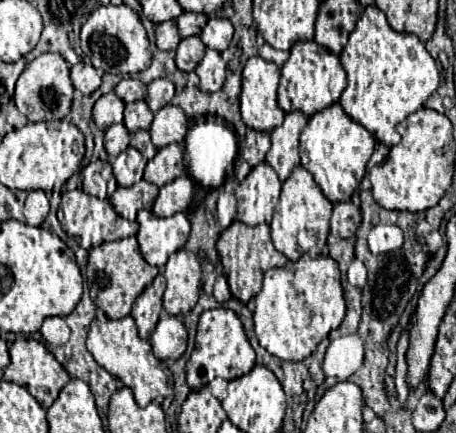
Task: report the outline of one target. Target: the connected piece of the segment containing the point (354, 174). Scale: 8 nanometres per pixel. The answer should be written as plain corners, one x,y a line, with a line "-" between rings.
332,103
330,107
314,113
308,119
306,127
302,129
302,135
300,135
300,159
302,159
302,167
306,167
314,175
314,181
320,185
322,193
332,203
338,203
338,201
350,199
352,193
358,189
358,185
360,185
360,181
362,181
362,177
366,173
366,163
368,163
368,159
370,159
370,155
374,151
374,145
376,145
374,135
364,125
360,125
358,121
348,117
340,103

